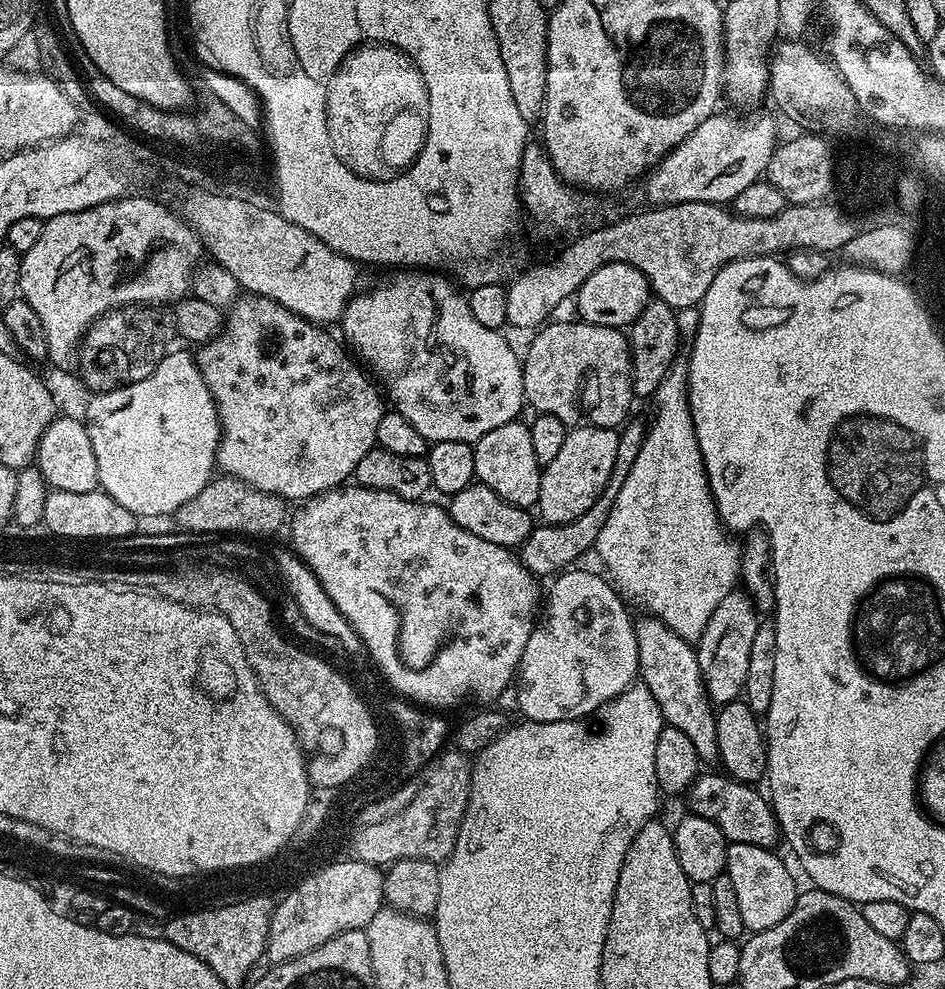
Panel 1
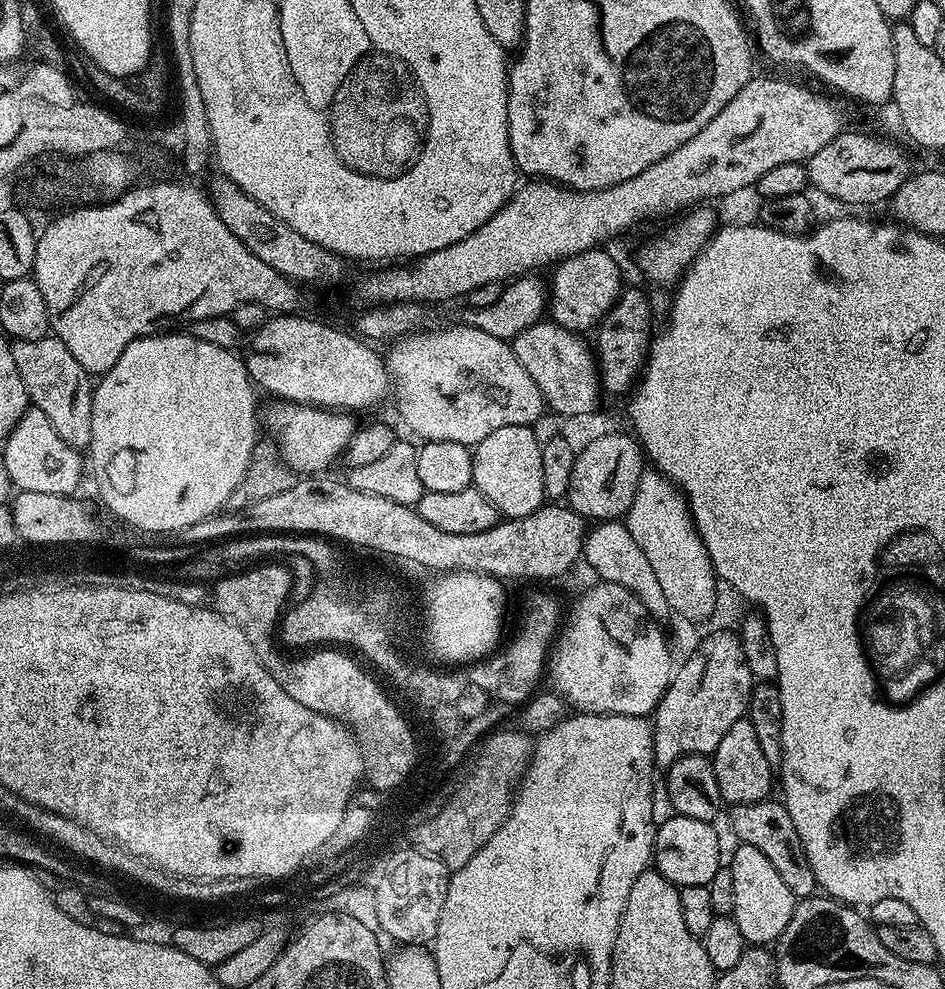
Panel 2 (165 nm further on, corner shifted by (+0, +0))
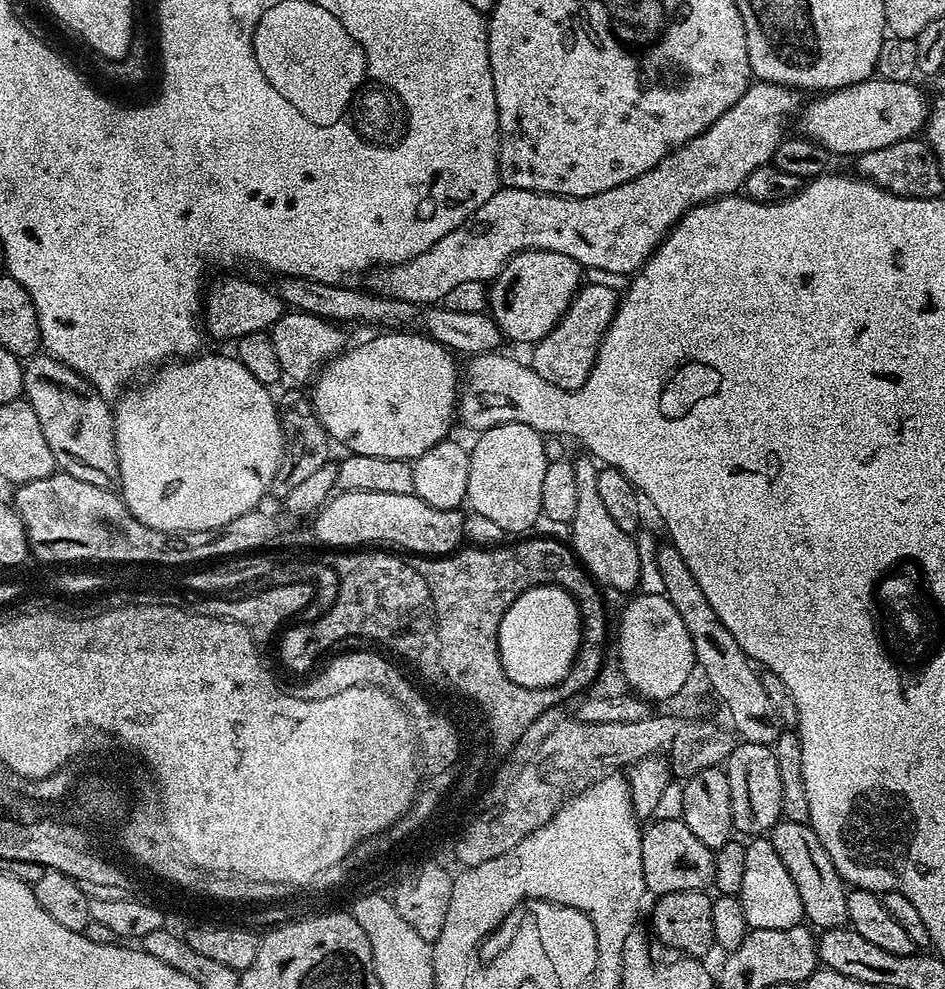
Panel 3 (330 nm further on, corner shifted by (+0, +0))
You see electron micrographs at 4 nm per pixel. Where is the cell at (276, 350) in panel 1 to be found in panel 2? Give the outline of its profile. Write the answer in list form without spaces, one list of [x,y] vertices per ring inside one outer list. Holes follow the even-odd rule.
[[[273,403],[268,412],[268,428],[273,432],[274,443],[284,461],[297,474],[324,474],[335,460],[343,457],[350,438],[358,424],[349,413],[327,408],[311,408],[309,404]]]

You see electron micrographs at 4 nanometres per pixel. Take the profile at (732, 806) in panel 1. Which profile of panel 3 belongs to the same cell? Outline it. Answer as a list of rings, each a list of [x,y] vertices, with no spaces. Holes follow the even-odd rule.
[[[781,818],[772,827],[770,839],[774,850],[778,850],[778,858],[782,858],[782,866],[786,866],[790,878],[794,878],[794,886],[798,886],[798,898],[802,898],[804,920],[816,930],[845,927],[848,924],[846,898],[849,889],[838,870],[834,870],[834,862],[830,862],[826,846],[818,842],[818,834],[814,834],[812,825]]]

